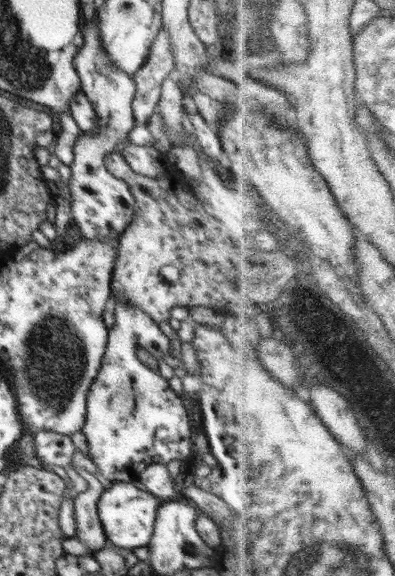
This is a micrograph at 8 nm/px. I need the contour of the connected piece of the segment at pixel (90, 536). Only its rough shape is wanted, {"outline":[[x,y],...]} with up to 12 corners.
{"outline":[[83,468],[89,483],[73,498],[75,537],[91,551],[108,538],[98,515],[106,486]]}

